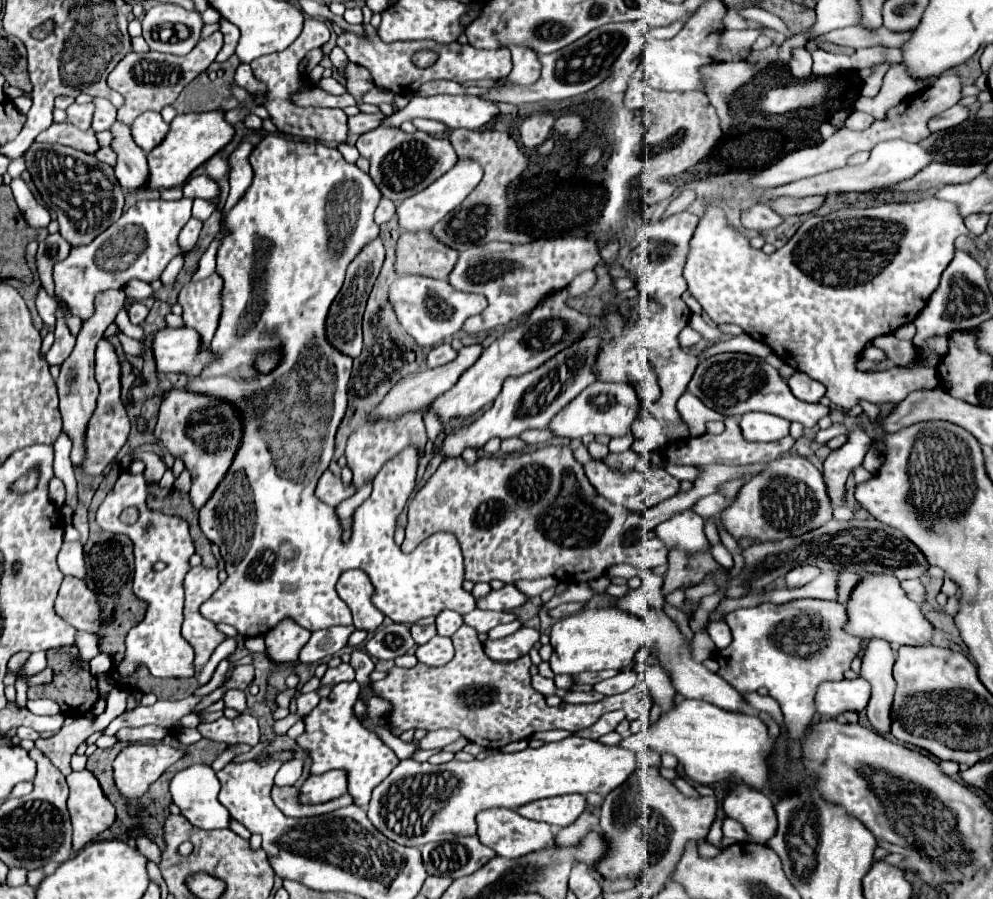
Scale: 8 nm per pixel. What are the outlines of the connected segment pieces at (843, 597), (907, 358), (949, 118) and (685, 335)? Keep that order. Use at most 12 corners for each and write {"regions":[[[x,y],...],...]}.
{"regions":[[[838,572],[838,602],[850,600],[860,574]],[[894,334],[878,336],[872,342],[896,364],[916,360],[916,348]],[[962,104],[928,122],[932,132],[948,130],[968,118]],[[690,326],[680,332],[682,348],[690,348],[700,342],[700,334]]]}

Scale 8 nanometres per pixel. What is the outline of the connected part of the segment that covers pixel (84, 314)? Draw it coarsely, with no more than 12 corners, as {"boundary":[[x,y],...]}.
{"boundary":[[192,198],[138,202],[54,266],[56,340],[74,348],[64,318],[94,314],[98,292],[160,280],[188,254],[178,234]]}

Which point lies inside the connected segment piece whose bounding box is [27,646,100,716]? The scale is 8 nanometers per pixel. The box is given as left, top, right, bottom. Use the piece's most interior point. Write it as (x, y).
(76, 689)

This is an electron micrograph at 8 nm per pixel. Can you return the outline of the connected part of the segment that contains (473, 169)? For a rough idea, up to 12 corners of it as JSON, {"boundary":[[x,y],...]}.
{"boundary":[[456,164],[398,206],[402,230],[430,230],[482,180],[482,166]]}

